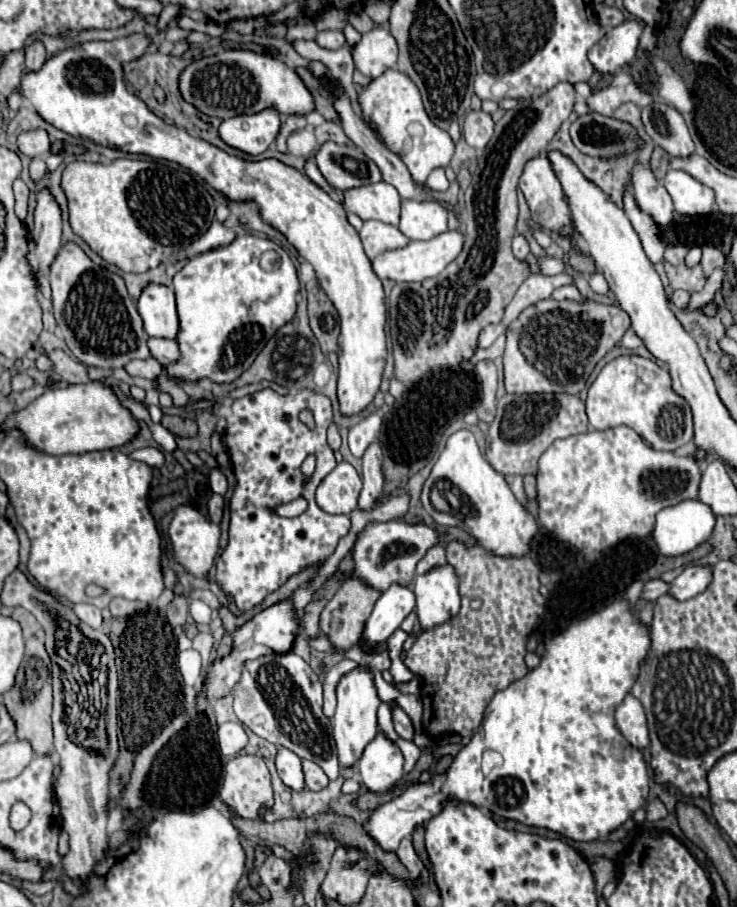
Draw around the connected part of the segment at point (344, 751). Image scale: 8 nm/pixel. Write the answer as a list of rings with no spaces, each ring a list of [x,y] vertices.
[[[362,664],[356,666],[354,670],[346,672],[340,682],[338,682],[338,706],[336,706],[336,714],[332,716],[332,728],[334,728],[334,740],[338,746],[338,758],[340,758],[340,766],[352,766],[360,760],[366,744],[370,740],[374,740],[374,736],[378,734],[378,720],[376,720],[376,710],[380,706],[380,698],[378,698],[378,690],[374,684],[374,674],[370,670],[370,666]]]

